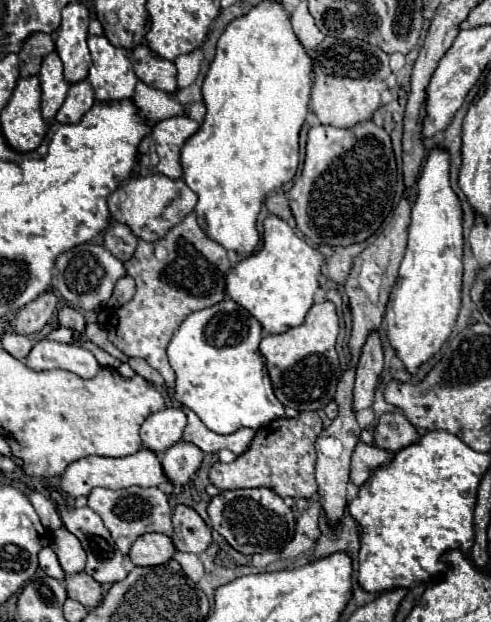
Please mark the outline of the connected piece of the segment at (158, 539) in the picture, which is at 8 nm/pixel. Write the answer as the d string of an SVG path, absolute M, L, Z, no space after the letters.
M146 533L134 541L134 545L128 551L128 557L134 565L160 565L172 559L174 545L168 535L162 533Z

